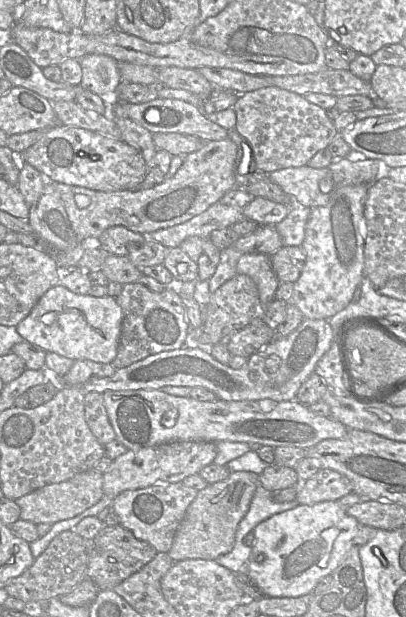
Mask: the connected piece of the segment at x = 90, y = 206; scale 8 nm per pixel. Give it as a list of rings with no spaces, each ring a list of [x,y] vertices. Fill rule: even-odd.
[[[229,136],[223,140],[207,141],[200,149],[184,157],[181,167],[174,176],[166,178],[161,184],[150,189],[103,192],[55,181],[50,182],[59,193],[72,227],[79,239],[99,238],[106,229],[114,226],[124,226],[134,232],[150,235],[155,231],[184,223],[201,214],[233,189],[236,186],[234,163],[237,151],[237,144]]]

